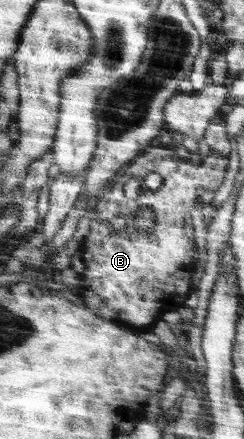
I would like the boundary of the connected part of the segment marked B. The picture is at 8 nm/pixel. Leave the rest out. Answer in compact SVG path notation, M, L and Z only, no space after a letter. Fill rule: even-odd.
M151 146L125 166L109 190L105 191L97 202L97 212L91 221L90 234L84 238L80 246L86 268L82 275L82 284L78 290L72 292L79 302L84 303L93 313L100 314L103 318L124 323L133 328L154 325L165 311L178 310L184 305L189 291L192 291L189 281L193 277L193 271L196 270L196 263L192 260L185 261L185 255L192 255L193 243L195 243L195 235L191 229L191 211L195 209L195 189L216 192L221 187L225 179L225 171L227 171L227 159L221 153L212 151L202 160L201 167L199 165L195 167L189 163L189 160L176 156L172 147ZM149 173L159 173L163 179L156 191L149 190L144 185L144 177ZM128 179L136 179L142 185L140 195L136 199L124 196L123 185ZM146 205L154 211L155 227L148 232L135 231L133 218ZM117 217L126 219L128 228L124 231L115 231L111 228L110 220Z

